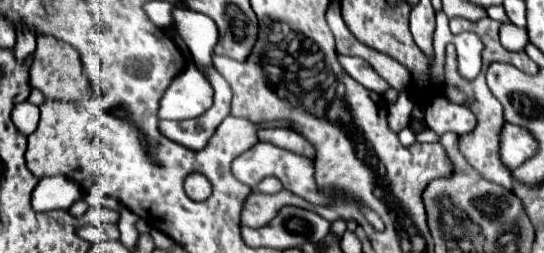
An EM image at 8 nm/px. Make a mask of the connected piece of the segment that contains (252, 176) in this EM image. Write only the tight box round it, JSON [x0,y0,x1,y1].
[232,141,328,203]

